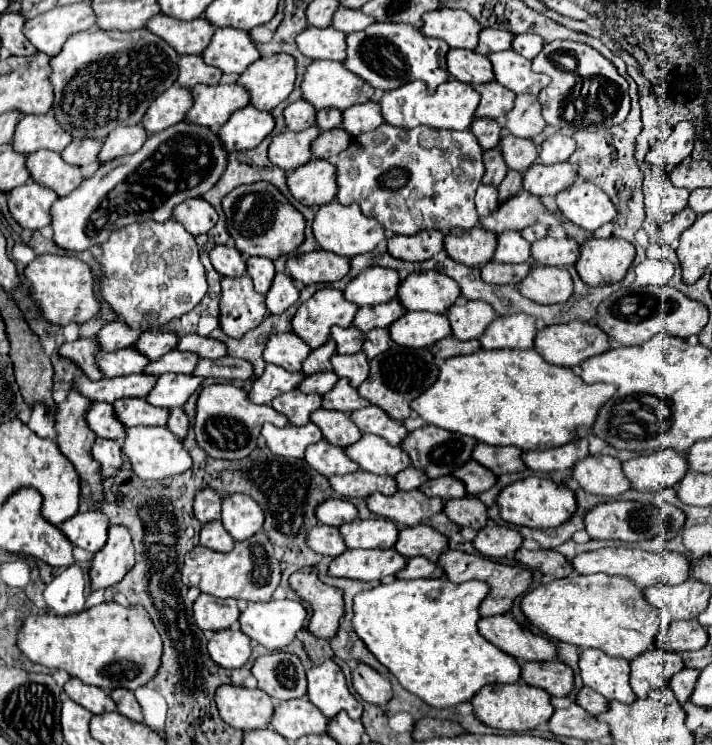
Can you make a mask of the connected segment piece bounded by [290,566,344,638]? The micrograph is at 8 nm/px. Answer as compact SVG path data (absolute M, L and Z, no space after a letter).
M306 566L290 576L292 590L312 606L312 618L308 630L314 636L334 638L344 616L344 594L340 588L328 586L318 578L316 568Z

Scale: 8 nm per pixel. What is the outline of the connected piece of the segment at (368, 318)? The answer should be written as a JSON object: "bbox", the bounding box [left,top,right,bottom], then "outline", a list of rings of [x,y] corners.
{"bbox":[354,300,404,332],"outline":[[[388,300],[380,306],[362,306],[356,312],[354,326],[362,332],[368,332],[372,328],[388,328],[394,320],[398,320],[404,314],[404,306],[400,306],[400,300]]]}

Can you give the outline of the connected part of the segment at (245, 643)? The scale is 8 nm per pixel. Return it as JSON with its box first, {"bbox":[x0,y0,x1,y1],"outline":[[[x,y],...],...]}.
{"bbox":[208,628,252,668],"outline":[[[228,628],[214,632],[208,642],[208,652],[222,668],[242,668],[252,654],[252,642],[242,630]]]}

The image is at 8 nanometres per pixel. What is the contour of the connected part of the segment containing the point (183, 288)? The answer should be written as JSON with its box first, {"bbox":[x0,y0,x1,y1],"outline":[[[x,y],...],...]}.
{"bbox":[98,220,206,330],"outline":[[[176,220],[166,222],[140,222],[130,224],[120,230],[116,230],[108,242],[102,246],[102,258],[98,262],[102,264],[102,298],[110,304],[114,312],[118,312],[120,320],[124,320],[132,328],[142,330],[158,330],[160,326],[168,324],[172,318],[178,318],[186,312],[190,312],[206,294],[206,278],[204,278],[204,266],[198,260],[198,246],[192,234],[186,232],[182,224]]]}

